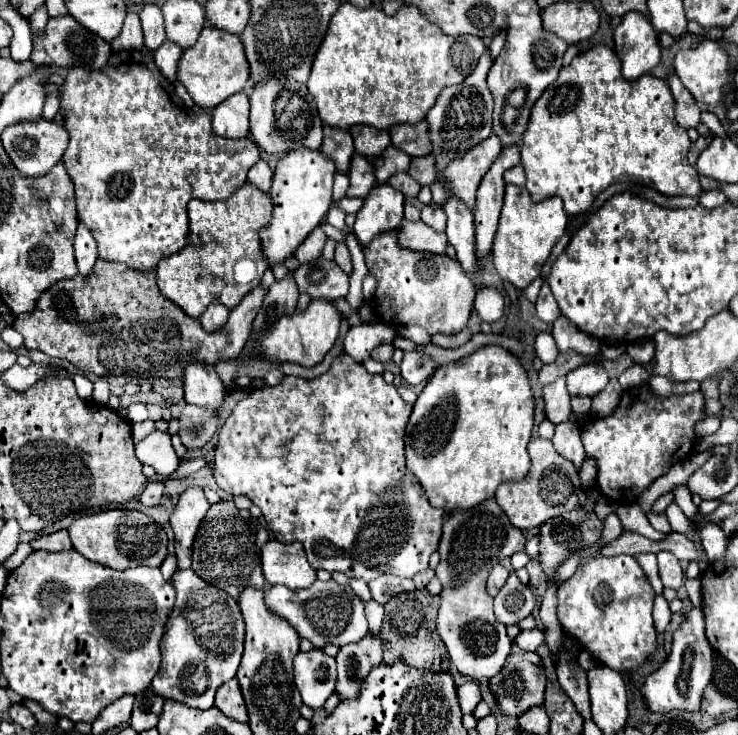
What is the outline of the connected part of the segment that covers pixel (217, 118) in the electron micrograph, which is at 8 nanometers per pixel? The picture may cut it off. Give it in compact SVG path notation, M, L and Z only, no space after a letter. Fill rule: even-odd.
M244 92L232 94L212 110L212 128L224 138L244 138L250 132L248 126L248 96Z

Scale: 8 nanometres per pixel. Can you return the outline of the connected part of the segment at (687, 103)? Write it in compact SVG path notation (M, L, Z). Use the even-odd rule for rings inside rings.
M674 74L670 76L670 90L676 98L676 122L680 126L688 128L696 128L700 124L700 108L694 100L694 96L682 86L680 78Z

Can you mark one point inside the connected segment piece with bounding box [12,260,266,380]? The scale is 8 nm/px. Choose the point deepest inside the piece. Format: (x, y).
(114, 321)

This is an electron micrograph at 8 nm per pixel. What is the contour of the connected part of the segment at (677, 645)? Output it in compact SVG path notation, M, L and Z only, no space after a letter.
M692 608L686 612L686 620L682 622L682 626L674 632L670 656L640 686L640 694L644 698L646 710L652 716L666 716L674 710L700 712L702 694L712 680L712 670L714 670L712 658L714 658L714 650L704 632L704 612L702 608Z

